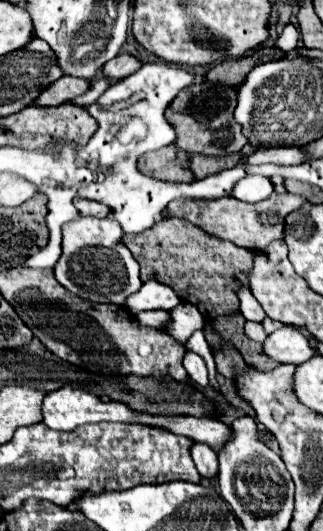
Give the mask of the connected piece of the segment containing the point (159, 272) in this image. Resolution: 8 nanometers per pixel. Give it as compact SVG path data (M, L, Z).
M162 218L148 232L124 234L122 242L140 264L142 282L158 280L168 284L184 302L196 304L208 318L240 312L238 290L242 284L250 286L248 274L252 272L256 252L238 248L226 240L216 240L186 220L172 218Z

